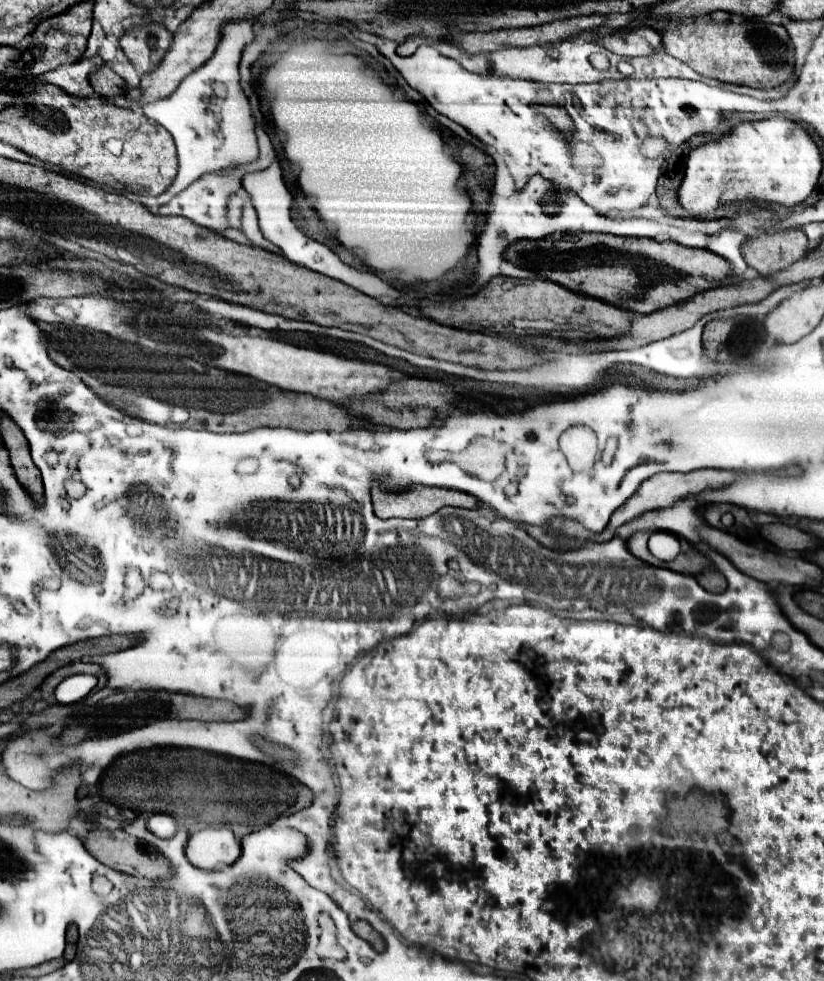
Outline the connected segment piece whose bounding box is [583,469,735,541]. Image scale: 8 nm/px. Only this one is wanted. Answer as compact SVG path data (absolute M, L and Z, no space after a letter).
M705 469L705 471L691 471L691 473L657 473L653 477L649 477L647 481L641 483L641 487L637 489L637 493L627 499L627 503L623 507L619 507L615 511L615 515L611 517L609 521L609 527L599 535L599 537L589 537L589 535L583 535L583 539L595 539L595 541L607 541L611 539L611 535L615 533L615 529L635 517L639 517L641 513L645 511L653 511L653 509L661 509L661 507L669 507L673 505L675 501L691 495L691 493L701 493L703 489L707 487L723 487L723 485L729 485L731 481L735 479L733 473L729 471L715 471L715 469Z

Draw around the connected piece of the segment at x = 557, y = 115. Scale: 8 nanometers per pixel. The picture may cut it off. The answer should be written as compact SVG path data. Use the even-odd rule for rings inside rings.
M539 107L539 111L545 113L547 119L551 119L551 123L555 123L555 127L559 127L561 131L565 131L567 135L573 131L573 129L571 129L571 127L573 127L573 121L569 119L567 111L557 109L557 107Z

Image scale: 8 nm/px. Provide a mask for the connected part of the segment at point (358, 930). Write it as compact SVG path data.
M355 921L351 927L353 927L355 935L359 935L359 937L365 939L365 941L369 941L377 951L383 951L383 949L385 949L383 937L381 937L381 935L367 923L367 921Z

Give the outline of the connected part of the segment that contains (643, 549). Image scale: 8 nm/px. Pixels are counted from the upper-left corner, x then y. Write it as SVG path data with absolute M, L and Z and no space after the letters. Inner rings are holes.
M638 532L635 533L635 535L631 535L631 539L629 539L629 551L631 551L633 555L637 555L639 559L643 559L643 561L651 563L651 565L657 565L659 561L657 561L657 558L648 550L647 543L649 537L649 532Z

